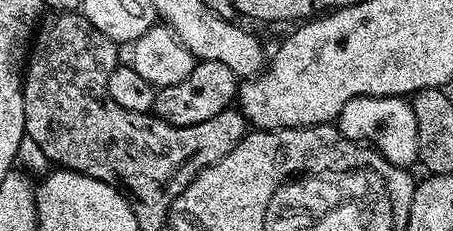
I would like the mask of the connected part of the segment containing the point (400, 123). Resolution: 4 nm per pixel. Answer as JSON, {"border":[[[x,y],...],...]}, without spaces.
{"border":[[[386,95],[385,97],[353,97],[353,101],[345,101],[345,109],[341,109],[337,120],[339,132],[355,143],[370,145],[393,165],[410,168],[419,158],[417,145],[417,117],[413,117],[413,109],[406,98]]]}

